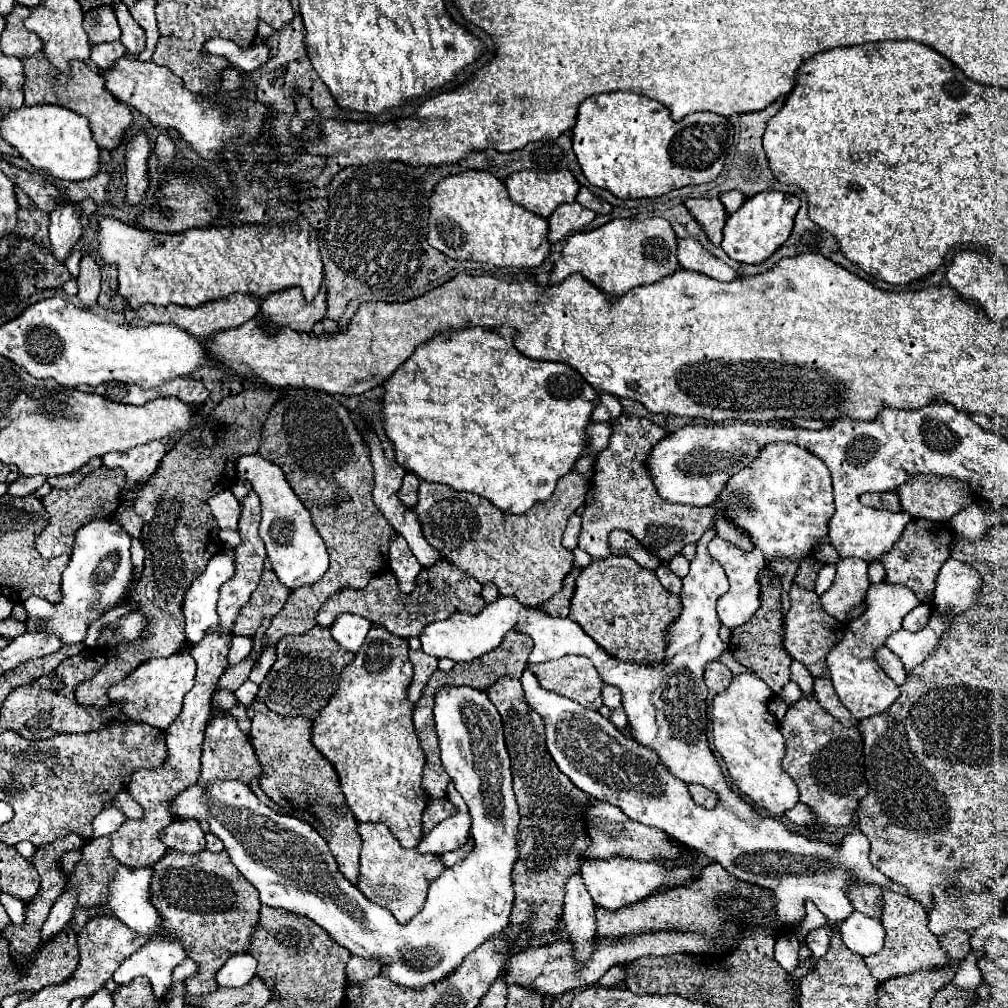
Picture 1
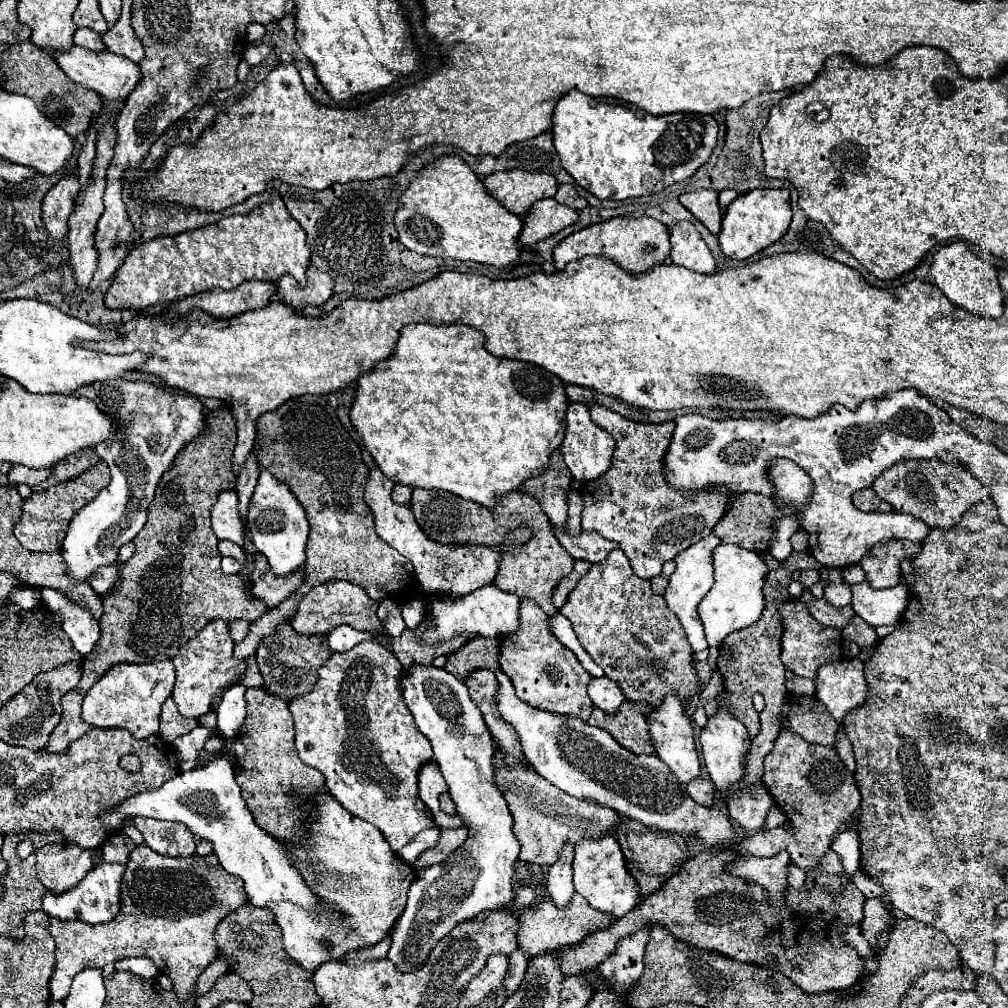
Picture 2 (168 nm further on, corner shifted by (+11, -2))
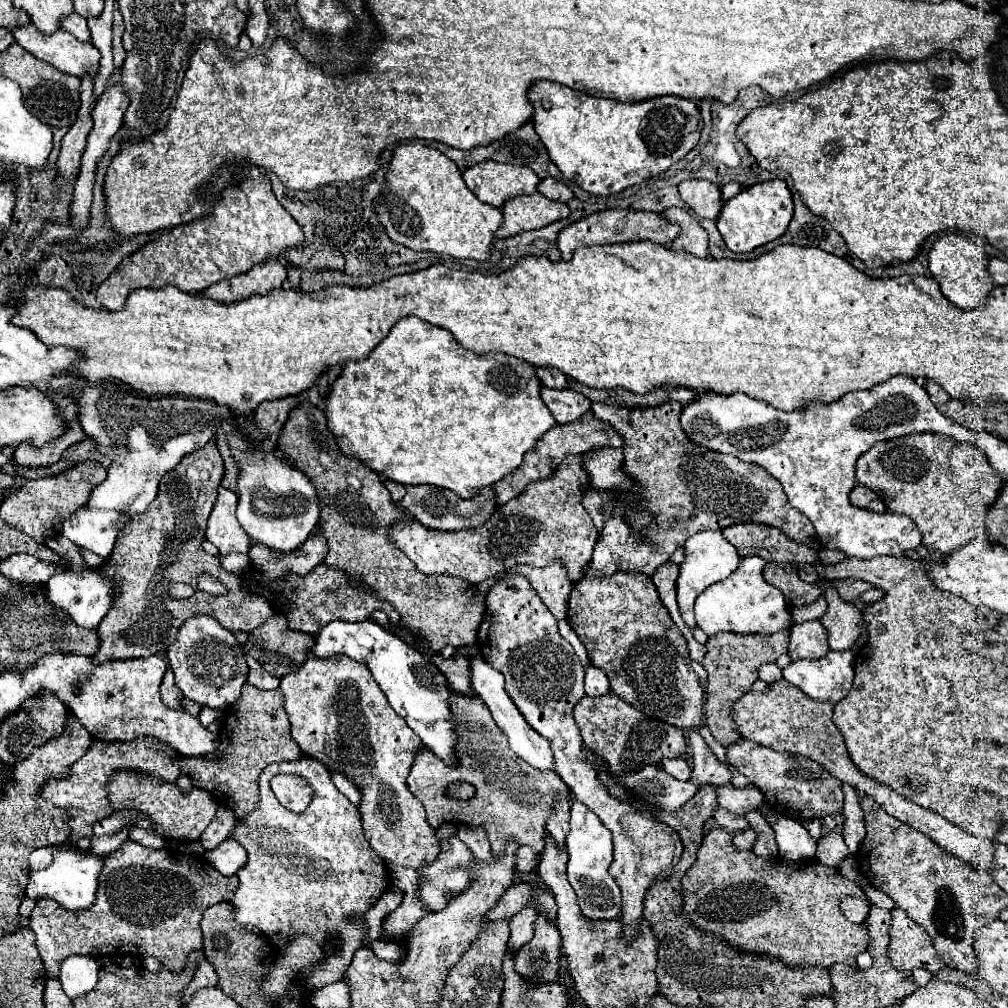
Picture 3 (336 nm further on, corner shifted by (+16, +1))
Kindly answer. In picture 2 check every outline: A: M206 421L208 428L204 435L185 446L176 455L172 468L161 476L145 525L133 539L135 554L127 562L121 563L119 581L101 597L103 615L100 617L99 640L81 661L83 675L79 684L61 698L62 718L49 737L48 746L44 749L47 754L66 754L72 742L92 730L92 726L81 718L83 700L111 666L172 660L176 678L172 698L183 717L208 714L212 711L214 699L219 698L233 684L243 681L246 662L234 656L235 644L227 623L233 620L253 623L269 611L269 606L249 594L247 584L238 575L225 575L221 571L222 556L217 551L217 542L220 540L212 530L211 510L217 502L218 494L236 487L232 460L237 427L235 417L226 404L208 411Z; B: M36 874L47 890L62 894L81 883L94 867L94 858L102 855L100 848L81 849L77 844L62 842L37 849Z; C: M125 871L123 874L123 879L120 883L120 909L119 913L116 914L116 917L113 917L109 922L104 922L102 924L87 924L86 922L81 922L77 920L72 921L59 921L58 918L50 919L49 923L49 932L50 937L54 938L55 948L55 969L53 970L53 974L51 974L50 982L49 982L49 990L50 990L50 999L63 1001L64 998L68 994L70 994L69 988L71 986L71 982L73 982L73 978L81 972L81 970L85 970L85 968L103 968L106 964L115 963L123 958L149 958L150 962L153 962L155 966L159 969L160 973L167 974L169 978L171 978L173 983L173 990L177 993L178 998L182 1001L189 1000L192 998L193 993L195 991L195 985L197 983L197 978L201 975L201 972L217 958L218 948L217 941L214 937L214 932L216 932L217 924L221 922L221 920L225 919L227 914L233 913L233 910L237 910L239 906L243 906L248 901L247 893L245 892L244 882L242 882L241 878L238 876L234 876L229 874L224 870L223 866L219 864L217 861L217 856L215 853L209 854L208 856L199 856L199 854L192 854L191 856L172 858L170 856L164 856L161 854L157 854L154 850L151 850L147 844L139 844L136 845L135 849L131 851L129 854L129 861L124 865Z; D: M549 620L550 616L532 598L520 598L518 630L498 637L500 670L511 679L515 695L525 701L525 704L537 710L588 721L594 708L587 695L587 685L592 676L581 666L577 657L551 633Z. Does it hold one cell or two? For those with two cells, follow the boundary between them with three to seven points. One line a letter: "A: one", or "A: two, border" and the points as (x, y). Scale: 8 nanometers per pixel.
A: two, border (226, 623), (218, 618), (209, 621), (176, 652), (172, 659)
B: one
C: one
D: one

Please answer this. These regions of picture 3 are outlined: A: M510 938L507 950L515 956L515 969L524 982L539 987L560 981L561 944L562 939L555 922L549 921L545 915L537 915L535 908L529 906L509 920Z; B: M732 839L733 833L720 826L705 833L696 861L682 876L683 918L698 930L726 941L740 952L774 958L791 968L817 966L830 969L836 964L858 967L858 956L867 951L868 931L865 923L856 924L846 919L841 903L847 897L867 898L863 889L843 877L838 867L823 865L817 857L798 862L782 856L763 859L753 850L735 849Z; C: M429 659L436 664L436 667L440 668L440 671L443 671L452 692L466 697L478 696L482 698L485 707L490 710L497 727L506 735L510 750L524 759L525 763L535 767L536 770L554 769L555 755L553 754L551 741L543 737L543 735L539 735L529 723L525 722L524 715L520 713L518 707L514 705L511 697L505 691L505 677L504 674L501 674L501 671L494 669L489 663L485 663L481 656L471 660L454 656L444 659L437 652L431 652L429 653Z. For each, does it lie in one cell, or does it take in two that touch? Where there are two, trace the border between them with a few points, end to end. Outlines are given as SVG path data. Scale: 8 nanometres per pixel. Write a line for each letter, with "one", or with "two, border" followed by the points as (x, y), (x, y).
A: two, border (537, 915), (533, 922), (531, 938), (514, 955)
B: one
C: two, border (471, 660), (470, 684), (475, 695)

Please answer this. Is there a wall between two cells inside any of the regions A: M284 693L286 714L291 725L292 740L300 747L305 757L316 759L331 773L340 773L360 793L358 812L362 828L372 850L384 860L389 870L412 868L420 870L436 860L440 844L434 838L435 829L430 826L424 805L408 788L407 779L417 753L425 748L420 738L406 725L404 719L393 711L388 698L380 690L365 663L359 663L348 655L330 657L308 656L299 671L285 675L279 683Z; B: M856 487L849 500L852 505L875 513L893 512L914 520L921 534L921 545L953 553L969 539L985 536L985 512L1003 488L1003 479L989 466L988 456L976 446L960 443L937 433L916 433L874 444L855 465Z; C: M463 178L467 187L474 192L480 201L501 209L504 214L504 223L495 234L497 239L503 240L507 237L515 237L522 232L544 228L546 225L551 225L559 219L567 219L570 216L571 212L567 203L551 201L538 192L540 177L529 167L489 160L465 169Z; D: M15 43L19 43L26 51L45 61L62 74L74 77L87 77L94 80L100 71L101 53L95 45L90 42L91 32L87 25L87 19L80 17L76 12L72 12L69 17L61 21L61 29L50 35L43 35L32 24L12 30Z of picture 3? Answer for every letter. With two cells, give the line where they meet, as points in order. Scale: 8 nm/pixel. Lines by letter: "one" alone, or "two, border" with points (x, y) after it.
A: one
B: two, border (857, 484), (863, 484), (872, 488), (883, 501), (887, 511)
C: two, border (537, 192), (514, 196), (501, 208)
D: two, border (61, 29), (63, 28), (70, 32), (79, 40), (89, 42)

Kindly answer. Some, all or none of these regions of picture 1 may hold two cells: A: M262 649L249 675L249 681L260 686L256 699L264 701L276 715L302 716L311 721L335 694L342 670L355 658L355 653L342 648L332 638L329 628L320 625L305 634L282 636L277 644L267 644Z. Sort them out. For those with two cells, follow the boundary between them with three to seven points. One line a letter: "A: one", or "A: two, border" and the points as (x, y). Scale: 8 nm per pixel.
A: two, border (275, 645), (275, 660), (259, 685)

